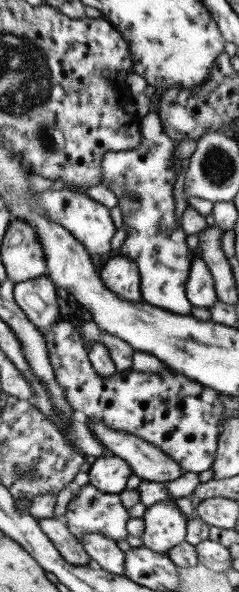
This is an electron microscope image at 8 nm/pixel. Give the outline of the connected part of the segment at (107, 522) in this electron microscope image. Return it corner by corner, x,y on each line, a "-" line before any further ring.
87,483
79,488
75,498
70,498
67,501
62,519
67,529
79,543
81,543
82,537
88,533
100,533
103,537
107,537
116,543
125,539
127,532
124,525
129,518
128,509
121,505
118,494
103,493

